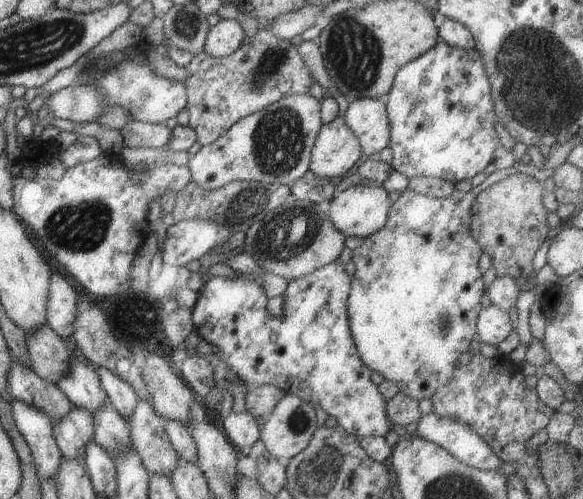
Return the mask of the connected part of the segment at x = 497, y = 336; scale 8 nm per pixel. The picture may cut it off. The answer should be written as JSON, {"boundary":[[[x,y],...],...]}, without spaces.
{"boundary":[[[490,304],[481,308],[475,321],[475,332],[478,336],[478,345],[489,343],[497,346],[512,329],[512,321],[508,312]]]}

